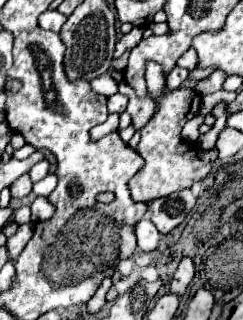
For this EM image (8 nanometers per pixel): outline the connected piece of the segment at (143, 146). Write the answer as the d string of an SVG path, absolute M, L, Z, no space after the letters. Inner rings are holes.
M146 62L144 78L146 78L150 96L158 102L158 110L152 116L152 120L142 128L142 138L136 146L136 152L144 158L144 166L130 178L128 188L136 202L146 204L156 198L168 196L172 192L186 190L192 184L206 178L210 172L210 162L216 160L216 148L212 148L212 150L204 150L202 146L192 148L192 144L180 136L184 122L200 112L202 98L194 90L178 88L178 90L168 90L168 94L166 94L164 70L158 62ZM194 102L196 102L196 106L194 106Z

